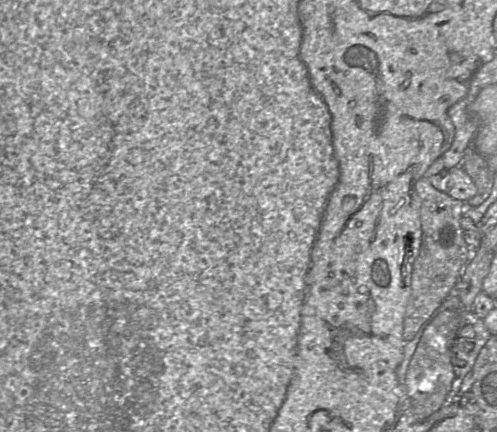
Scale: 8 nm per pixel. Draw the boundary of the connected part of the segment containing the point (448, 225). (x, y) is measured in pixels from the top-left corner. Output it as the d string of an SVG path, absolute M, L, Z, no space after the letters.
M440 157L416 183L416 192L420 197L422 242L412 270L411 293L403 323L404 342L411 341L449 294L455 291L455 286L472 259L473 249L466 243L461 229L466 203L436 189L431 182L430 177L443 171L446 169L443 158Z

